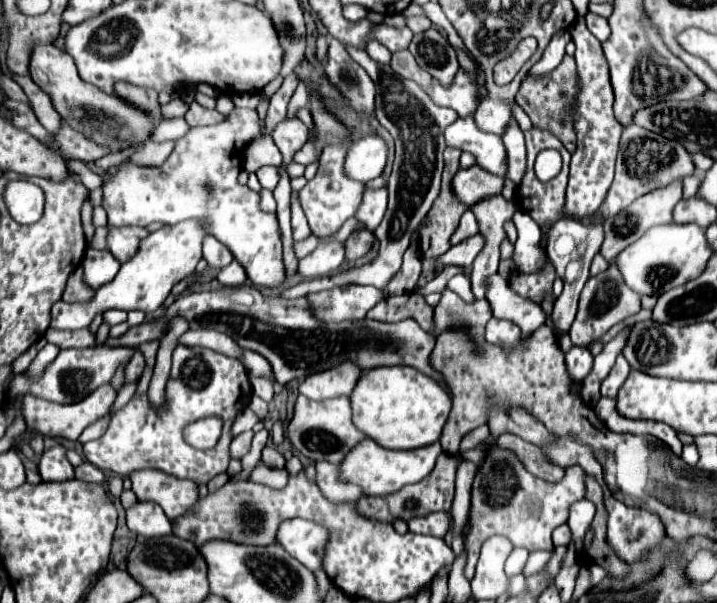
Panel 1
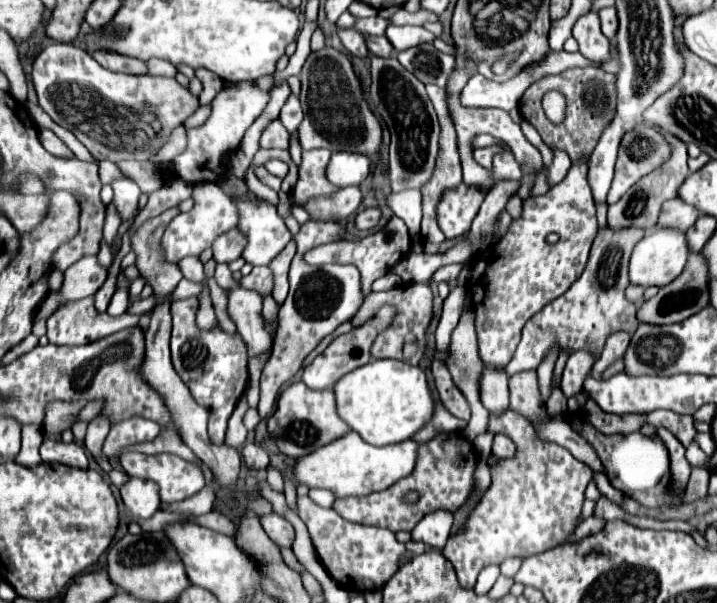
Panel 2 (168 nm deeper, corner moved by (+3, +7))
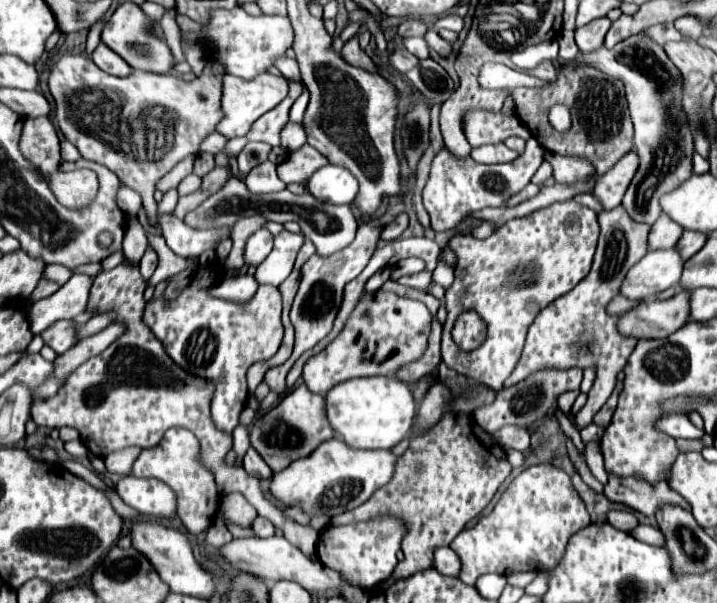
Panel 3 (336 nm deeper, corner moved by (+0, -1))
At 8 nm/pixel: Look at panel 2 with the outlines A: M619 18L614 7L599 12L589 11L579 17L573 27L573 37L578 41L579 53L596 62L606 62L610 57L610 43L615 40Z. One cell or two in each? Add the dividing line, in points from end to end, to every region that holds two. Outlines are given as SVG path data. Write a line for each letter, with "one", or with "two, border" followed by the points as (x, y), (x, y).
A: two, border (599, 12), (601, 32), (611, 40)

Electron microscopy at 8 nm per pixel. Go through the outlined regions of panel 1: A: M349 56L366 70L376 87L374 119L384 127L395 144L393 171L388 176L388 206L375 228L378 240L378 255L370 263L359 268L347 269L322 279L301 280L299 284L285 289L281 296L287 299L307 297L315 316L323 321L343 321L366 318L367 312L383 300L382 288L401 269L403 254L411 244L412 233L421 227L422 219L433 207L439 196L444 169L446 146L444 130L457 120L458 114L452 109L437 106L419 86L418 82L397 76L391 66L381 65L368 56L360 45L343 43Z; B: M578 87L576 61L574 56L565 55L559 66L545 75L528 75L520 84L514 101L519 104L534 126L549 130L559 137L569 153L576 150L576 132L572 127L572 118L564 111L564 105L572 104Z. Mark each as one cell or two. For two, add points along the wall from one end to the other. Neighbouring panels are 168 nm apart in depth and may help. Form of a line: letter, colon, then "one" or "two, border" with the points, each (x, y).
A: two, border (381, 289), (368, 284), (347, 284), (345, 286), (327, 287), (305, 296)
B: one

